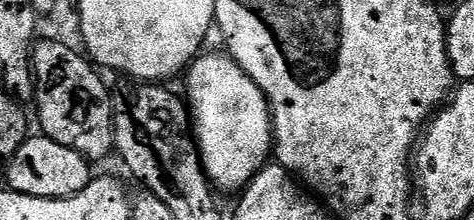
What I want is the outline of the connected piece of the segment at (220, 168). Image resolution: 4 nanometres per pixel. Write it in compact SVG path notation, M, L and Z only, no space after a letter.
M205 53L194 59L184 72L184 79L183 95L191 116L191 134L195 140L197 153L201 157L201 168L205 171L206 179L218 192L244 192L253 178L261 172L261 168L270 162L271 152L274 150L269 100L259 89L259 85L251 81L249 74L225 53L222 55Z

